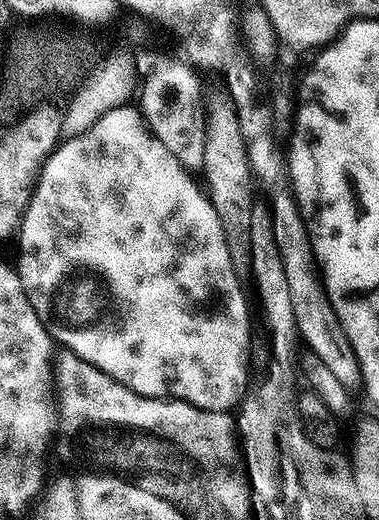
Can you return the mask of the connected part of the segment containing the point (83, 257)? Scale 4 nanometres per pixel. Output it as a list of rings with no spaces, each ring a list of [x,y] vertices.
[[[120,106],[109,110],[100,120],[93,122],[93,126],[85,130],[85,134],[66,137],[42,165],[33,185],[31,201],[24,209],[17,229],[17,271],[21,286],[25,286],[25,294],[37,318],[41,318],[41,322],[51,333],[52,341],[59,343],[60,340],[66,351],[75,352],[85,362],[97,366],[97,370],[109,374],[114,380],[142,396],[183,400],[210,412],[230,413],[238,409],[241,401],[248,395],[247,366],[249,368],[249,353],[253,345],[251,316],[247,313],[244,285],[233,272],[229,260],[221,222],[218,221],[217,213],[200,181],[195,181],[191,176],[194,175],[181,162],[177,162],[177,158],[173,158],[173,154],[169,154],[169,150],[165,150],[163,143],[151,133],[138,107]]]

